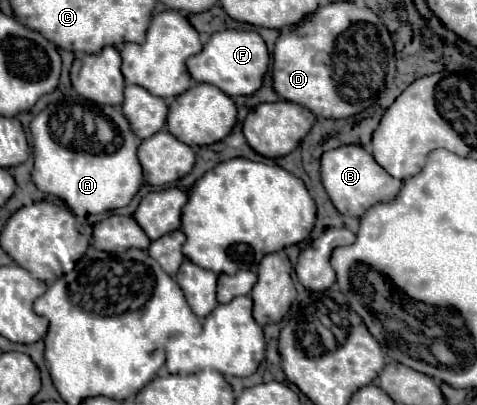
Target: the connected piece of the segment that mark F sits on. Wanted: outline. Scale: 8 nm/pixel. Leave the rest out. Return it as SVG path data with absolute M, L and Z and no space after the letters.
M236 29L214 33L210 41L204 45L204 49L186 61L186 67L194 81L216 85L230 97L256 93L262 87L262 81L268 73L268 65L270 53L264 39L256 31L236 31Z

